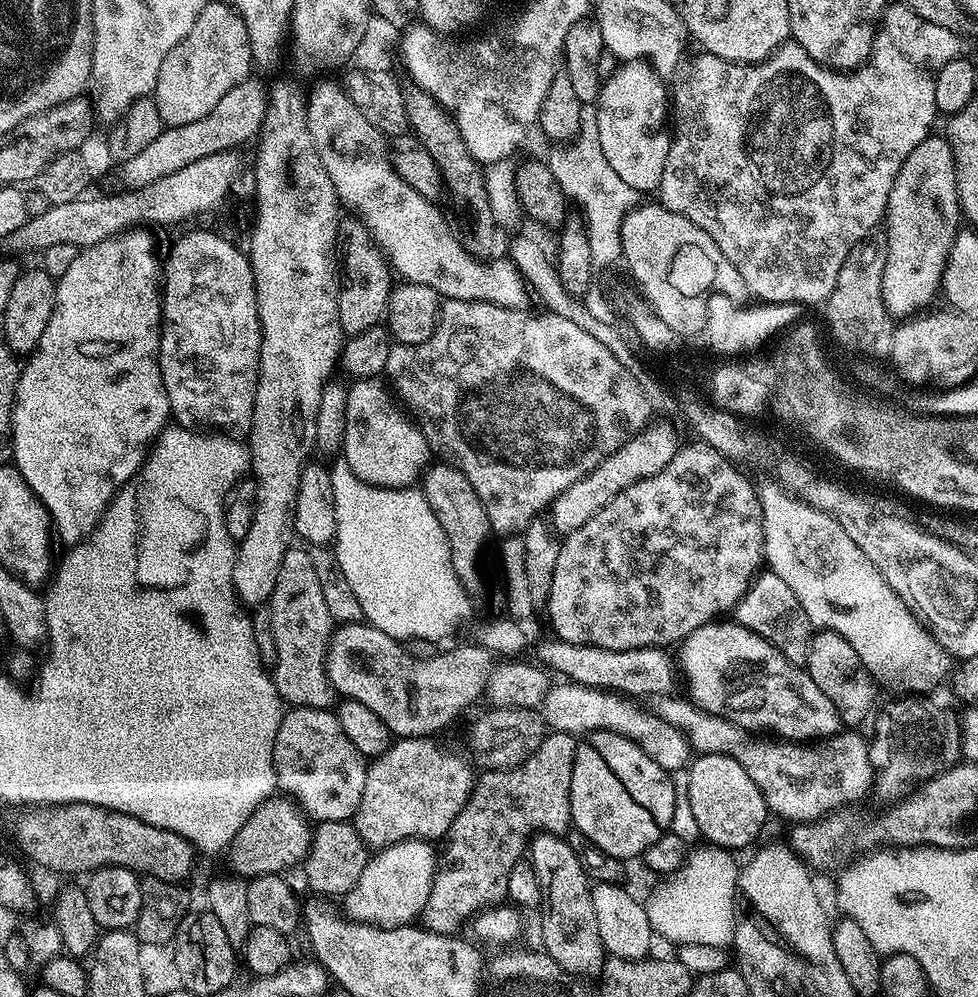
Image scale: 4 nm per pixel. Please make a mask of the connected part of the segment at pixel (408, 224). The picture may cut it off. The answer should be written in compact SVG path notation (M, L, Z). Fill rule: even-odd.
M347 91L341 96L316 96L316 100L306 100L306 119L310 138L314 138L314 150L318 158L322 158L322 166L326 166L326 174L330 174L330 182L334 182L337 201L344 204L345 209L353 210L371 230L377 244L388 257L389 265L397 277L409 284L425 284L430 286L444 300L481 300L487 304L497 304L503 308L524 308L526 285L515 265L510 259L485 262L473 260L453 225L444 221L433 201L427 200L417 190L412 190L395 173L389 160L390 148L387 148L384 133L374 125L366 122L366 114L354 106Z

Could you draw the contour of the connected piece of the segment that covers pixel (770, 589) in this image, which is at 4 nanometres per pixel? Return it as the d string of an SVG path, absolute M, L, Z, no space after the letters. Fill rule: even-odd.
M770 570L761 571L749 584L744 596L735 604L735 614L735 623L775 644L790 663L797 666L807 665L808 644L812 640L814 629L794 590L790 590L790 586L786 586L786 582L778 578L778 574Z

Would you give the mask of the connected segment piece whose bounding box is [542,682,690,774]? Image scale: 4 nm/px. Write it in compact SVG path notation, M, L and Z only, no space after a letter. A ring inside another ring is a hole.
M560 682L557 688L556 685L549 687L542 705L542 715L545 725L553 732L569 732L571 736L579 737L589 732L610 730L614 734L630 738L669 774L685 767L690 760L690 743L687 737L658 713L649 710L645 705L644 709L640 704L643 703L602 688Z

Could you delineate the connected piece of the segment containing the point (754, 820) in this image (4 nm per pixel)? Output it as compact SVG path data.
M697 755L688 768L688 793L701 837L717 848L737 850L754 843L770 817L768 803L754 786L754 778L729 756Z

